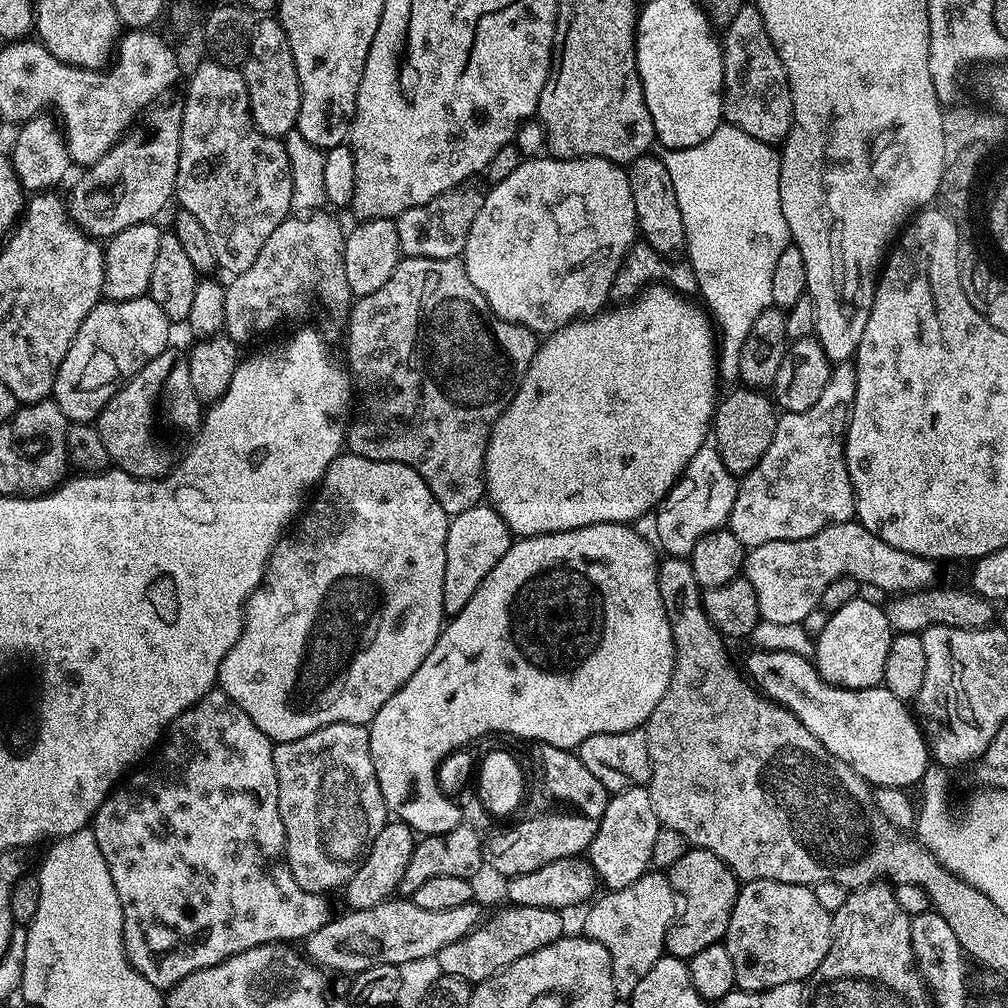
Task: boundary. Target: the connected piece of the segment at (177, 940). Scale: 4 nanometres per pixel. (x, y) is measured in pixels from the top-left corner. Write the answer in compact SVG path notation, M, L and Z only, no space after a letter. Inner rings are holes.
M219 690L209 692L201 700L189 705L184 712L173 715L166 732L167 735L163 737L155 755L140 766L145 768L137 767L131 774L125 775L122 782L117 783L108 797L100 803L100 808L90 821L98 850L102 850L106 866L110 866L114 890L118 890L118 902L124 919L124 954L133 968L138 969L151 984L161 990L176 984L194 970L217 964L242 950L277 942L307 941L308 937L322 930L334 916L334 911L328 905L327 895L307 892L302 890L302 886L298 886L298 882L294 882L294 874L284 855L284 827L282 814L278 810L278 774L274 770L273 741L262 734L262 730L258 730L254 722L250 722L248 715L226 693Z

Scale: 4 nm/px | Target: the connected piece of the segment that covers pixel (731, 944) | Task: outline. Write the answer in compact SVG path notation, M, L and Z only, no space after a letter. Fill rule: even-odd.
M750 880L737 891L736 905L730 914L723 944L734 962L734 982L741 992L761 992L786 982L804 982L815 977L822 958L830 950L832 941L832 913L822 910L818 898L807 884L774 882L773 880Z

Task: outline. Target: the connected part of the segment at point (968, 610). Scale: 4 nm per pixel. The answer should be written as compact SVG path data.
M929 586L919 588L916 592L902 592L891 597L889 604L883 605L886 618L890 622L893 633L915 632L922 634L933 624L938 626L954 626L955 628L983 628L994 618L993 601L981 596L971 587L936 588Z

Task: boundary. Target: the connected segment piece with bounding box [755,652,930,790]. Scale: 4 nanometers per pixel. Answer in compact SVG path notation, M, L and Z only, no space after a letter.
M760 652L756 656L755 679L771 699L785 708L789 708L822 746L834 758L842 758L869 786L881 788L911 789L911 784L919 785L930 763L928 742L920 730L917 717L910 711L909 705L898 699L883 686L875 688L835 688L820 678L815 663L796 652Z

